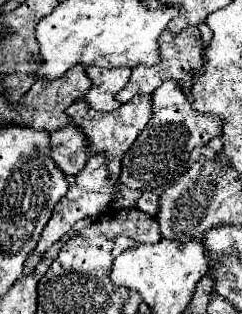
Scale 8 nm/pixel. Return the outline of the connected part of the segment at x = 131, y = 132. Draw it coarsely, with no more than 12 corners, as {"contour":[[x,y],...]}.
{"contour":[[135,96],[113,112],[77,100],[65,112],[105,154],[109,180],[151,118],[151,96]]}

